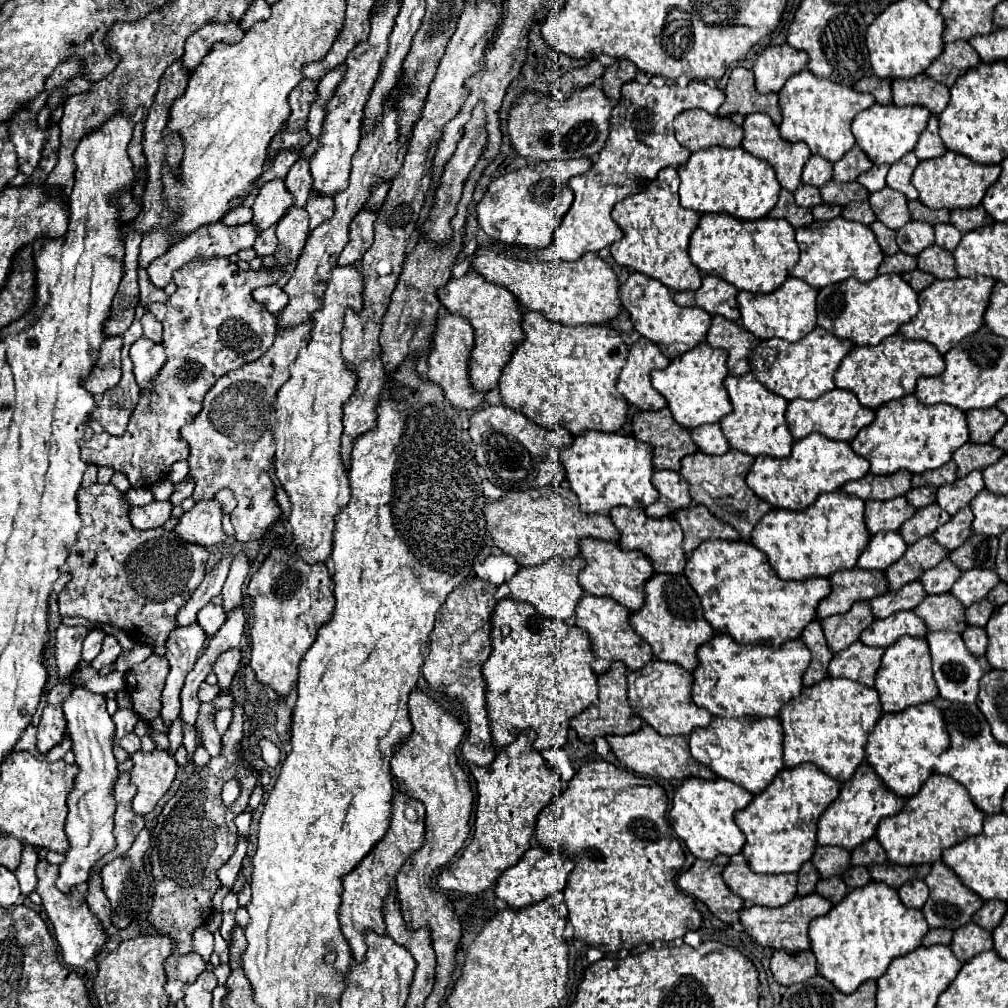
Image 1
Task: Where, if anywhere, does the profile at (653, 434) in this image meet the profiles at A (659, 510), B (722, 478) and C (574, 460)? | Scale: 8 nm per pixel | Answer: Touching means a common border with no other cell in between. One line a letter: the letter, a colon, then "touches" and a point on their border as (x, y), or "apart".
A: touches (666, 469)
B: touches (684, 456)
C: touches (649, 446)

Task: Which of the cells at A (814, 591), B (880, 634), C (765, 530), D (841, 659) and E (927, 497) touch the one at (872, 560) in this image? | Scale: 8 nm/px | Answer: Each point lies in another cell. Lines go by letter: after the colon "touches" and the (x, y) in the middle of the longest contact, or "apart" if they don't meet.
A: apart
B: apart
C: touches (862, 550)
D: apart
E: apart

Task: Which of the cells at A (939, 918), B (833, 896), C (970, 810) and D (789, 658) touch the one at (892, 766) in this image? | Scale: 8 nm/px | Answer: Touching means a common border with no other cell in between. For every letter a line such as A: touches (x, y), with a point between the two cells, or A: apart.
A: apart
B: apart
C: touches (920, 787)
D: apart

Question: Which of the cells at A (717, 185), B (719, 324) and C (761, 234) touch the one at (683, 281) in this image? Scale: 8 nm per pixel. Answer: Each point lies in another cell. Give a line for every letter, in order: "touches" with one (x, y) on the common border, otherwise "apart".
A: touches (679, 195)
B: apart
C: touches (688, 252)

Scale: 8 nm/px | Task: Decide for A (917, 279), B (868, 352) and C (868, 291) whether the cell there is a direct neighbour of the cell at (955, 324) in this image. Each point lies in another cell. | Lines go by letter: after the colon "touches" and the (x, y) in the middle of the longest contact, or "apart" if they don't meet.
A: touches (927, 287)
B: touches (923, 340)
C: touches (914, 316)

